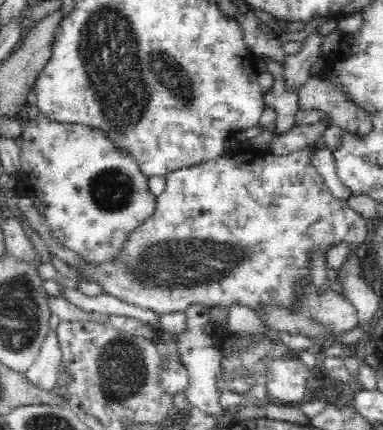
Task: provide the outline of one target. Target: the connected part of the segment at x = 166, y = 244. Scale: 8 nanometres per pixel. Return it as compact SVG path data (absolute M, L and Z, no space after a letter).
M322 138L317 143L314 143L313 147L287 156L273 156L269 153L266 156L253 156L253 154L237 154L237 156L229 156L229 158L221 156L198 166L191 166L190 168L183 168L182 170L168 173L165 176L167 179L166 189L155 198L154 214L150 218L143 220L135 230L131 230L130 234L126 235L125 243L122 244L122 247L112 259L105 259L102 262L88 262L80 258L80 255L73 252L73 250L69 250L69 248L59 243L50 232L50 229L44 227L47 225L46 219L39 214L29 198L19 196L19 202L17 202L17 207L19 208L16 214L23 214L25 216L29 226L41 236L52 255L57 255L59 260L63 260L67 264L77 264L85 276L93 276L103 286L103 293L107 292L107 294L117 298L119 301L125 302L125 304L137 305L141 309L147 308L147 311L153 311L160 315L185 312L186 308L191 306L191 304L201 304L207 308L217 308L218 306L218 308L225 310L231 310L233 306L237 305L248 306L255 310L258 316L263 316L263 311L261 310L265 310L265 308L279 308L293 314L303 314L303 308L305 308L305 306L301 306L303 288L314 285L312 284L314 273L314 270L312 270L314 268L313 258L319 256L319 254L320 256L325 256L325 253L331 248L331 244L349 242L355 248L355 246L359 246L367 238L367 219L353 211L348 206L347 200L335 199L330 190L327 189L327 186L325 186L323 179L321 179L315 167L313 167L311 156L319 148L319 144L323 143L324 140Z

